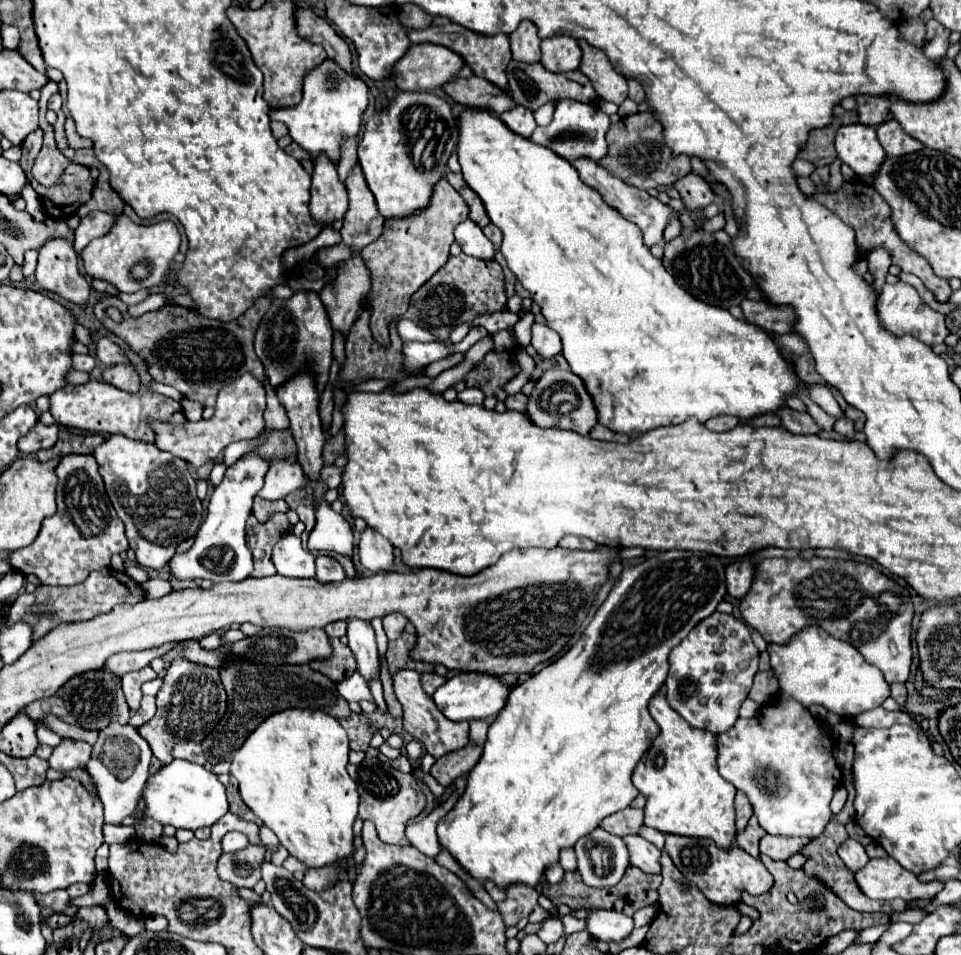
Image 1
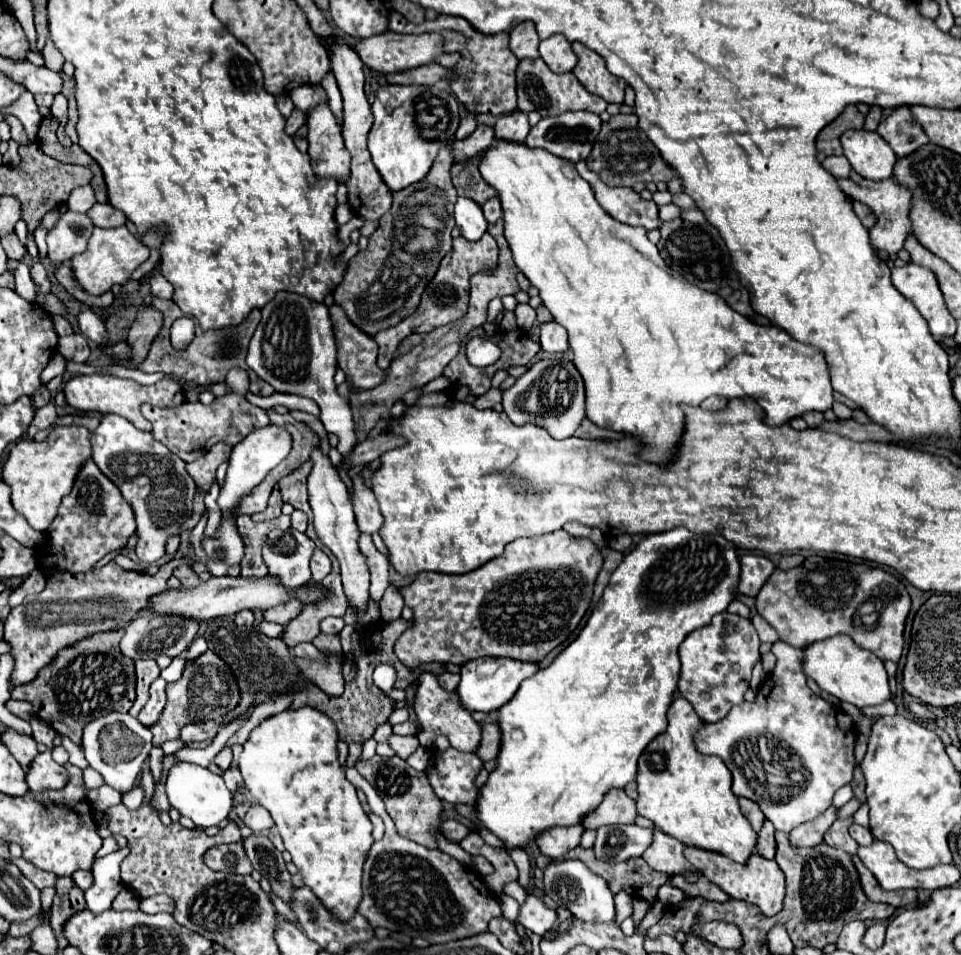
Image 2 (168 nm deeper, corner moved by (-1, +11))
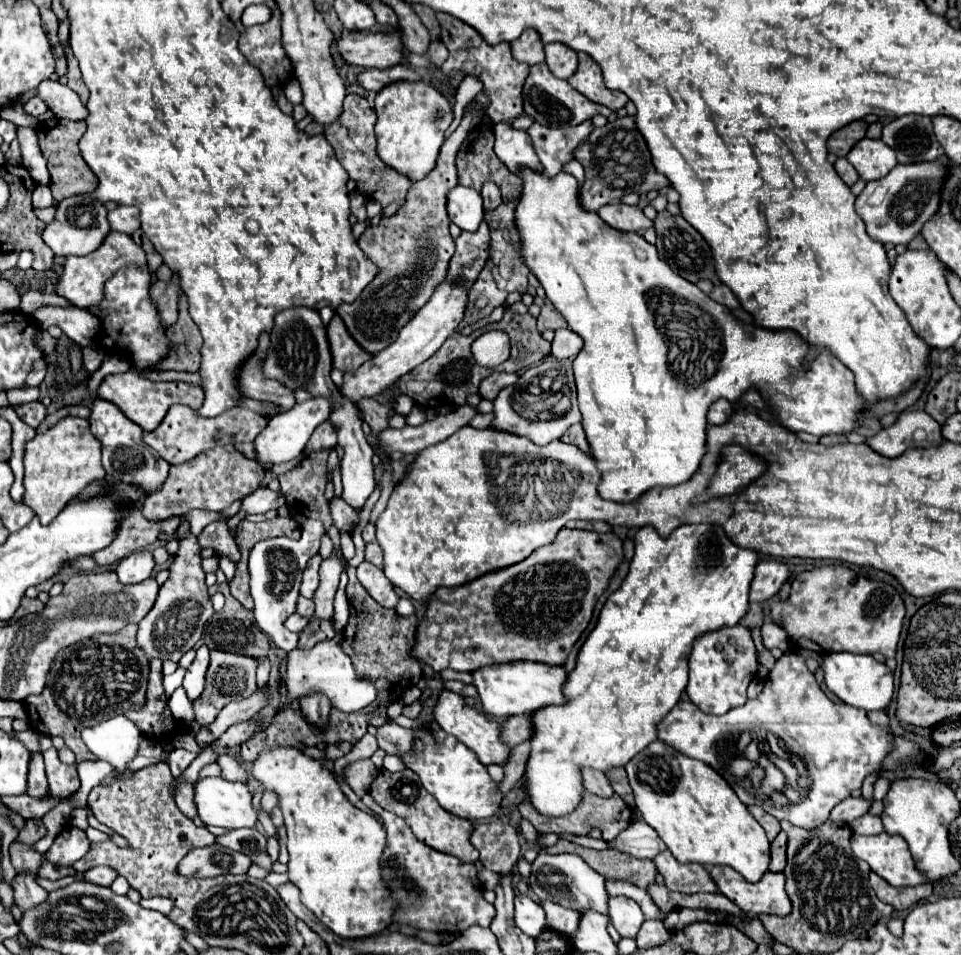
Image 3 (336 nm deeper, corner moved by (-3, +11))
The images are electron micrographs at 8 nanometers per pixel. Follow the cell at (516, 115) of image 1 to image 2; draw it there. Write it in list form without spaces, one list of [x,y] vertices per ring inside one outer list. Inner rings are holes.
[[[513,111],[509,115],[501,115],[495,123],[495,139],[503,141],[515,141],[515,143],[525,143],[529,131],[527,115],[521,111]]]

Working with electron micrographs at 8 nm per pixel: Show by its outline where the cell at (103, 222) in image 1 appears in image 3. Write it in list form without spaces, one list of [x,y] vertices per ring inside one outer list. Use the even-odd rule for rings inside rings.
[[[117,207],[107,213],[107,221],[113,231],[121,231],[131,235],[135,229],[139,229],[139,215],[137,207]]]

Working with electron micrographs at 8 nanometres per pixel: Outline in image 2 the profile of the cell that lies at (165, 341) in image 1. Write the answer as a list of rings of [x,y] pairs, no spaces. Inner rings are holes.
[[[153,299],[153,305],[155,309],[159,307],[159,311],[165,315],[165,323],[163,323],[163,329],[159,331],[159,335],[155,337],[155,341],[151,343],[151,349],[145,357],[143,363],[137,365],[137,369],[145,371],[145,373],[171,373],[171,375],[179,375],[179,377],[185,377],[185,379],[191,379],[191,381],[197,381],[199,385],[213,385],[213,383],[223,383],[229,369],[233,367],[241,367],[247,371],[249,375],[249,391],[255,393],[255,395],[273,395],[275,389],[269,385],[269,383],[263,383],[245,363],[245,355],[247,355],[247,347],[249,347],[249,341],[251,341],[251,335],[255,333],[255,327],[259,325],[259,319],[261,319],[261,313],[259,311],[251,311],[251,315],[247,317],[245,323],[241,323],[239,327],[227,327],[227,329],[211,329],[211,331],[203,331],[201,327],[197,327],[197,335],[195,339],[191,341],[191,345],[185,349],[185,351],[175,351],[171,347],[171,341],[169,341],[169,329],[171,329],[171,323],[175,319],[179,319],[183,313],[181,309],[175,305],[175,301],[165,301],[165,299]]]

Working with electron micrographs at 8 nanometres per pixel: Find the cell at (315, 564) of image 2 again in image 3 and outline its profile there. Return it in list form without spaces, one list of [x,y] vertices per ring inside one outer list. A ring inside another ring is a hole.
[[[317,553],[315,557],[311,557],[311,559],[309,559],[307,569],[305,569],[305,573],[303,573],[301,595],[303,595],[303,597],[307,597],[307,599],[311,599],[311,597],[313,597],[313,591],[315,591],[315,589],[317,589],[317,585],[319,585],[319,565],[321,565],[321,561],[323,561],[323,557]]]

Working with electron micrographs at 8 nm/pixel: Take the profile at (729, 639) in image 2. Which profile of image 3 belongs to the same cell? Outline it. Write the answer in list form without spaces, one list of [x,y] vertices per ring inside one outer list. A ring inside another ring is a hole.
[[[741,623],[733,627],[721,627],[715,631],[707,631],[699,639],[695,639],[689,655],[689,685],[685,691],[703,713],[723,715],[731,707],[743,705],[747,701],[745,691],[747,685],[753,681],[755,673],[757,673],[757,651],[751,639],[751,631],[745,629]]]

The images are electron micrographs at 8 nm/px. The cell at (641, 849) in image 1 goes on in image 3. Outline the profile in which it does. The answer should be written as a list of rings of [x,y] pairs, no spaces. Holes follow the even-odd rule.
[[[669,851],[659,853],[653,859],[653,863],[657,871],[665,877],[665,885],[671,891],[679,891],[687,895],[693,895],[699,891],[709,891],[709,893],[717,891],[717,885],[713,883],[711,875],[699,863],[681,863]]]

